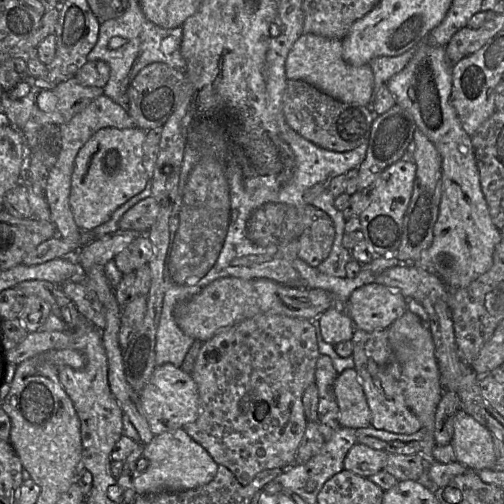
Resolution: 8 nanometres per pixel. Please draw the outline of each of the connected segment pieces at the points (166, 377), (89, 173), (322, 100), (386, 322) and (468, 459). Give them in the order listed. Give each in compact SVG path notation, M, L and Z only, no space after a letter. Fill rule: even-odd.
M170 363L155 367L139 398L149 428L154 435L183 428L199 416L199 394L196 383L191 374Z
M103 128L79 150L72 173L69 203L75 224L82 231L92 231L146 186L148 177L142 167L142 146L146 131Z
M287 80L283 113L287 124L315 145L335 151L351 151L369 139L375 114L366 106L339 101L302 80Z
M371 283L351 294L346 311L355 329L367 332L388 329L407 311L408 299L387 286Z
M463 410L454 419L454 436L451 443L457 461L469 469L480 471L497 465L492 433Z

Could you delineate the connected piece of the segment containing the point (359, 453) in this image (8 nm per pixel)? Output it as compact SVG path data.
M357 442L345 457L344 469L368 478L384 470L388 455L385 449L376 450Z

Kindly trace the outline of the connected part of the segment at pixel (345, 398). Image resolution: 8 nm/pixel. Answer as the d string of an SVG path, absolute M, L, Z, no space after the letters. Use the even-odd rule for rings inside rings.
M348 368L338 375L335 395L342 427L359 429L372 425L367 396L355 368Z

